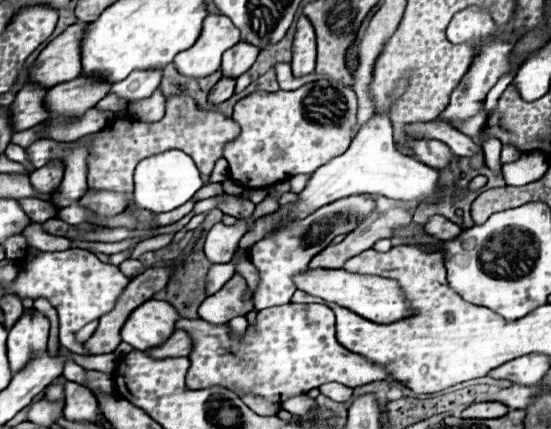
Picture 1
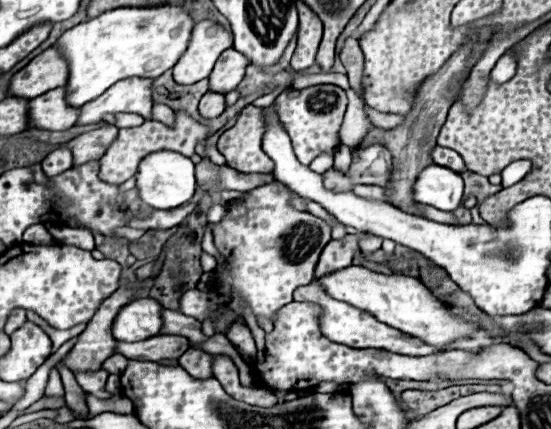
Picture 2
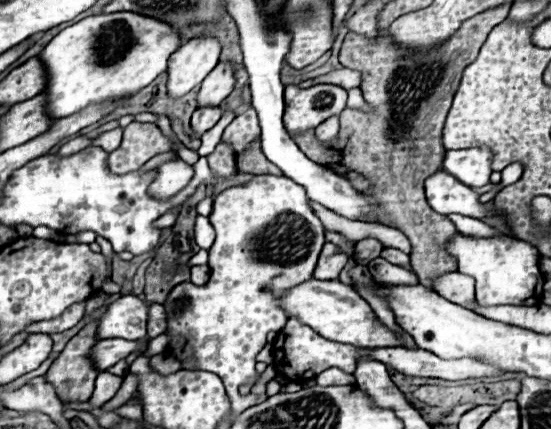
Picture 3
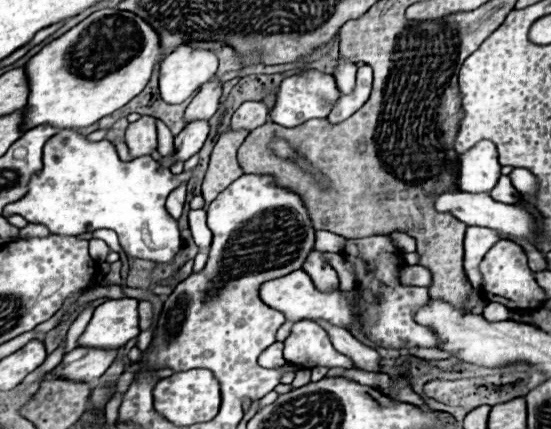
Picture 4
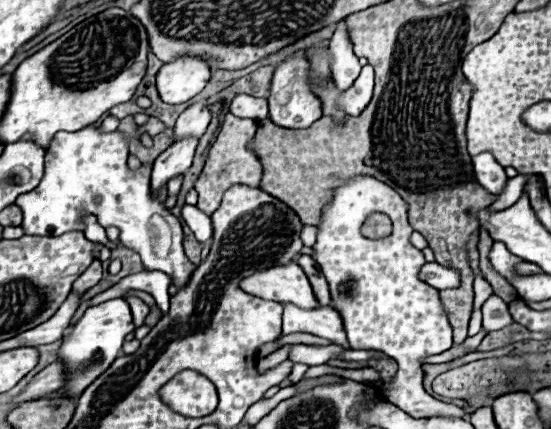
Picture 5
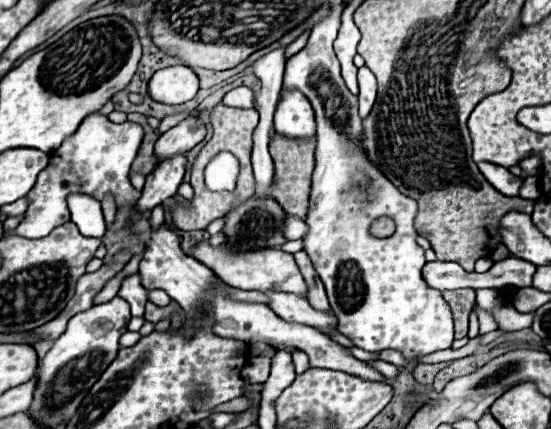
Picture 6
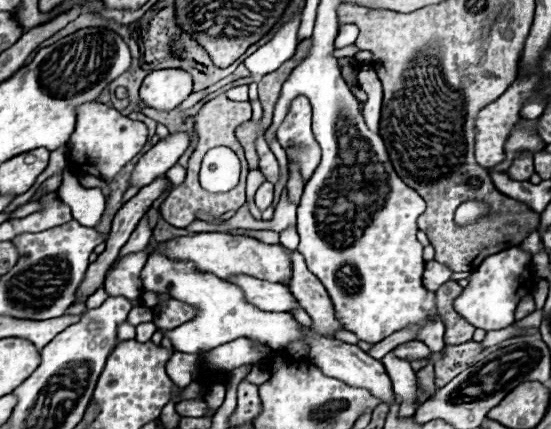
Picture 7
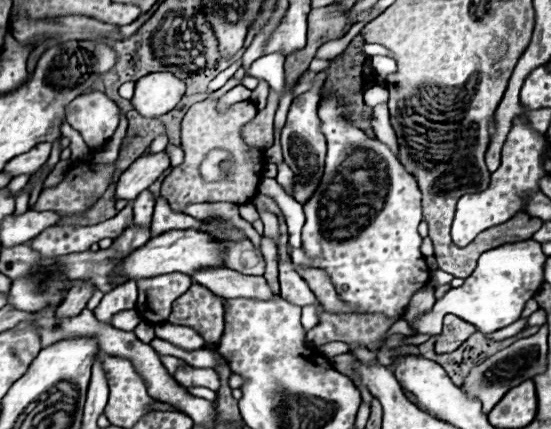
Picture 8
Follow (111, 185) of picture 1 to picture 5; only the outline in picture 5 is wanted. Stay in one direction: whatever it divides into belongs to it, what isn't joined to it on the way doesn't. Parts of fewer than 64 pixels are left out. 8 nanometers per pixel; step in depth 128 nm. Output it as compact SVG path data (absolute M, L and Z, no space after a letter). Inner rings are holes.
M150 118L150 120L148 120L148 124L138 126L138 134L148 132L150 136L156 136L156 134L160 134L160 132L164 132L164 130L166 130L166 124L164 124L164 122L160 122L160 120L156 120L156 118Z

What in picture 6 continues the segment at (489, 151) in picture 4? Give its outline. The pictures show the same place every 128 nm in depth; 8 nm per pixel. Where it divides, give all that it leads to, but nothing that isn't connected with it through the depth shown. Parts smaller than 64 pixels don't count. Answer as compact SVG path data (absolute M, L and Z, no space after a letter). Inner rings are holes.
M480 162L478 164L480 172L484 172L486 180L498 190L504 192L504 196L518 196L524 180L520 176L514 176L512 172L508 172L508 168L504 166L496 166L496 164L488 164L488 162Z

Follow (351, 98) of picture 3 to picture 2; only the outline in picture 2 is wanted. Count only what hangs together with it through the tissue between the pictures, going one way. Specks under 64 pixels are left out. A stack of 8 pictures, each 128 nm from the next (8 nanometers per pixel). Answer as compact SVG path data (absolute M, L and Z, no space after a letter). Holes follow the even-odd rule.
M364 104L364 112L366 112L368 118L372 120L372 124L378 126L378 128L394 128L394 126L398 126L398 122L402 122L402 116L400 116L400 114L378 112L378 110L370 108L368 104Z

